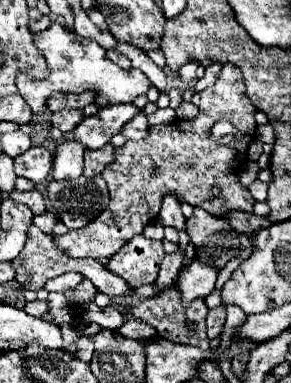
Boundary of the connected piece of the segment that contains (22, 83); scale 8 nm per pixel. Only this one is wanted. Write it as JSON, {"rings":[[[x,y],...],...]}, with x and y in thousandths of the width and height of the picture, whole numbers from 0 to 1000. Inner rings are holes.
{"rings":[[[189,55],[168,76],[120,86],[113,107],[127,107],[127,128],[168,170],[168,201],[155,201],[155,211],[113,211],[113,201],[79,185],[58,191],[58,232],[93,258],[113,290],[141,290],[141,264],[155,264],[155,232],[175,232],[175,222],[189,222],[196,238],[223,243],[278,243],[299,232],[333,238],[340,248],[326,269],[340,279],[368,279],[381,269],[450,269],[471,248],[498,248],[519,227],[519,211],[478,180],[416,180],[320,102],[285,102]]]}

